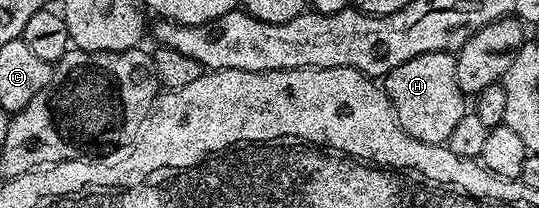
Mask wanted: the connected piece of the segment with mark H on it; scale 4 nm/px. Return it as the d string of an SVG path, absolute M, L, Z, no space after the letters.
M428 52L403 62L384 77L383 87L403 130L419 142L444 145L467 111L467 97L457 77L457 57L451 52Z

